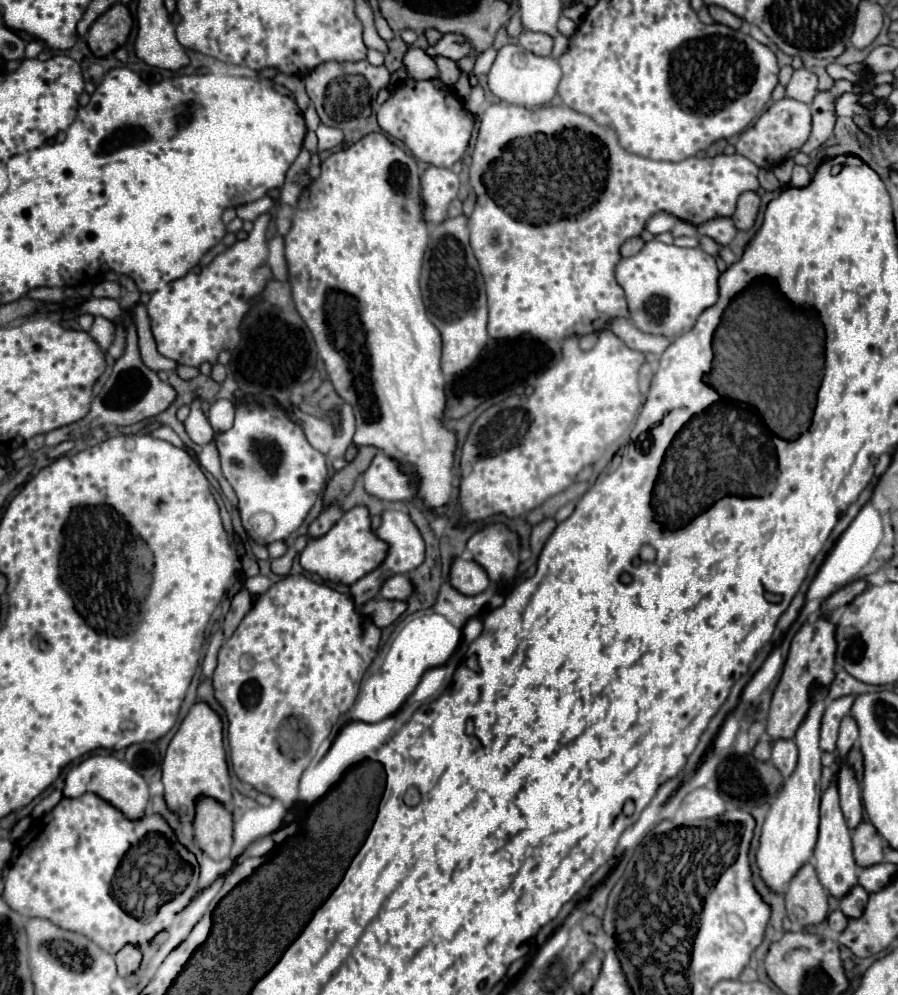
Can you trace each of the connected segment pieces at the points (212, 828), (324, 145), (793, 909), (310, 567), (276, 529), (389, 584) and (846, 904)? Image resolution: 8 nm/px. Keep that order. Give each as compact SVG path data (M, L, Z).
M200 796L196 800L194 836L198 846L210 858L226 858L232 846L232 812L222 802Z
M324 124L318 126L316 134L318 134L318 146L320 146L320 150L336 148L336 146L342 144L342 140L344 140L344 136L342 136L342 132L340 132L338 128L328 128L328 126L324 126Z
M806 862L790 880L786 890L786 910L792 922L802 926L818 924L828 916L828 892L820 884L816 870Z
M356 506L342 514L338 524L324 534L322 538L308 540L308 546L300 554L300 564L308 572L320 574L324 580L342 582L352 586L364 572L372 572L376 564L380 564L380 556L384 556L384 544L376 540L376 534L370 528L370 516L364 506Z
M276 404L266 406L236 406L236 420L228 432L216 434L216 446L222 460L222 474L232 484L238 496L241 524L246 534L258 544L267 544L286 540L308 516L312 504L320 496L326 482L326 460L322 452L316 452L308 440L304 440L304 432L292 424L286 410Z
M402 574L390 576L380 588L380 596L386 600L408 600L410 594L412 594L412 584Z
M856 884L854 888L850 888L850 890L840 898L840 910L842 910L848 918L856 918L856 916L862 916L866 902L868 902L868 892L866 892L860 884Z

